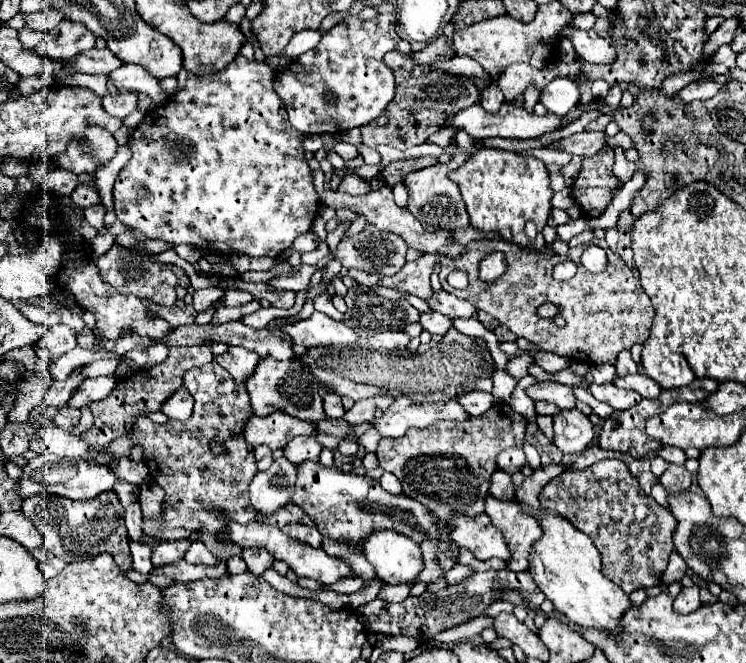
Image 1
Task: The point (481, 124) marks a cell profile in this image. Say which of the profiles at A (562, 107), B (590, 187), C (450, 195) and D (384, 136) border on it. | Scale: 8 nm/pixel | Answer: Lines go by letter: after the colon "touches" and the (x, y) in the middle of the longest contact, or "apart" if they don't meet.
A: touches (555, 113)
B: apart
C: apart
D: touches (459, 111)

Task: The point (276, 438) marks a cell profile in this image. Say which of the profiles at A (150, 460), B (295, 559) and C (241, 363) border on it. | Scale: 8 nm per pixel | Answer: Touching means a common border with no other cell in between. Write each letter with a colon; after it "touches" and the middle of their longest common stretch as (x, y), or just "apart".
A: touches (243, 433)
B: apart
C: apart

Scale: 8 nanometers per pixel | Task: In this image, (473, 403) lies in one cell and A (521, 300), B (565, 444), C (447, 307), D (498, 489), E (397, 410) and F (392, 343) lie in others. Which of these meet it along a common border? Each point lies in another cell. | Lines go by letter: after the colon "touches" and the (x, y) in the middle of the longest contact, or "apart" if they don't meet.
A: apart
B: apart
C: apart
D: apart
E: touches (462, 408)
F: apart

